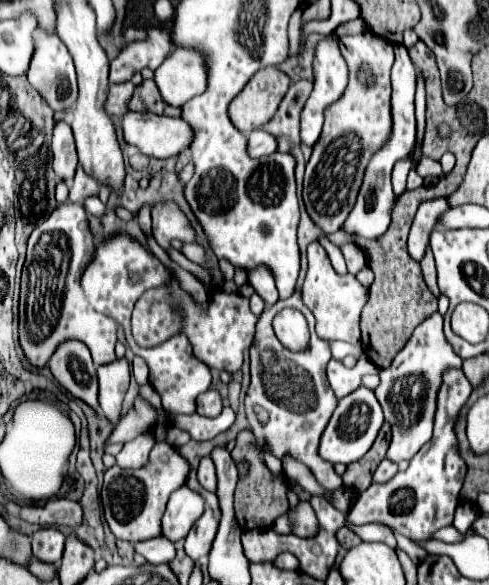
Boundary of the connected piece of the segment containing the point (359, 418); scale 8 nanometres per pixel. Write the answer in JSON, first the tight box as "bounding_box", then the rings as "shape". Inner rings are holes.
{"bounding_box":[318,386,384,464],"shape":[[[360,386],[358,390],[354,390],[352,394],[348,394],[346,398],[342,398],[338,402],[338,408],[334,410],[334,414],[322,434],[318,454],[332,464],[338,464],[338,462],[352,464],[352,462],[360,460],[372,448],[382,424],[384,424],[384,416],[382,416],[380,402],[376,400],[376,396],[370,388]]]}

